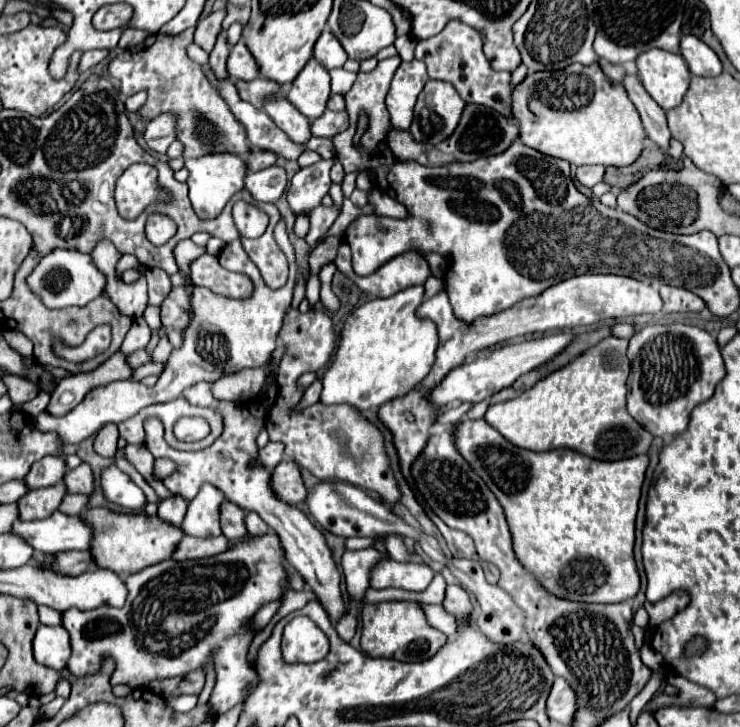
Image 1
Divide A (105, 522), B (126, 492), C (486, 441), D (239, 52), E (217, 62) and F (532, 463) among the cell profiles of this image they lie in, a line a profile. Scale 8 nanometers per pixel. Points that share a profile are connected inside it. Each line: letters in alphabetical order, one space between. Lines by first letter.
A
B
C F
D
E

